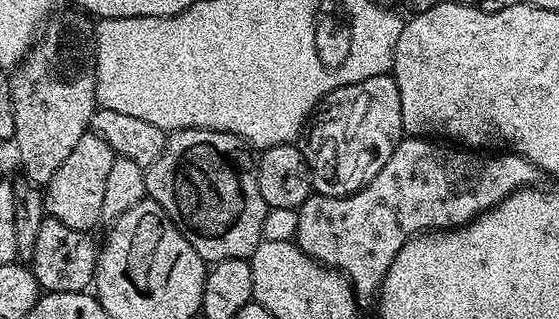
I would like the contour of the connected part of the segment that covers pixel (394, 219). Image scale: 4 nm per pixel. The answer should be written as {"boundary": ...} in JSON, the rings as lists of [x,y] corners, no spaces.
{"boundary":[[[403,137],[388,164],[376,172],[376,176],[362,190],[345,196],[324,196],[311,193],[308,200],[298,207],[299,226],[296,235],[298,247],[323,266],[338,270],[354,287],[354,297],[359,300],[373,299],[382,288],[382,281],[396,260],[396,252],[404,248],[409,238],[432,230],[448,230],[465,226],[479,214],[500,204],[512,192],[530,188],[540,177],[536,164],[524,156],[509,152],[479,152],[474,148],[459,148],[428,138]]]}

